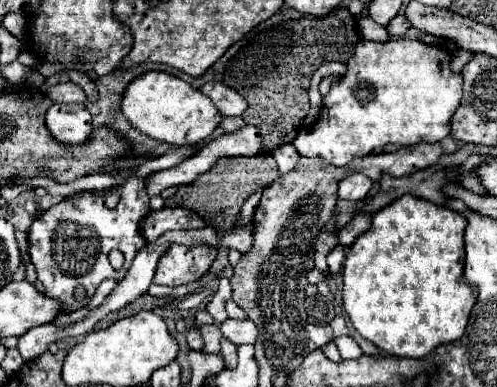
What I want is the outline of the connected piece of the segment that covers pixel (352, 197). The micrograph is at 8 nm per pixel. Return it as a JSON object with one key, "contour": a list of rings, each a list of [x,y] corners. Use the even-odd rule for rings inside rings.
{"contour":[[[352,173],[338,187],[338,197],[348,199],[348,201],[360,201],[368,195],[370,189],[372,189],[372,179],[370,177],[366,177],[364,173]]]}

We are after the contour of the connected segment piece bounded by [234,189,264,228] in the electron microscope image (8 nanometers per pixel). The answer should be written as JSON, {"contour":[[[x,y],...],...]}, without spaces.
{"contour":[[[259,189],[256,193],[253,193],[242,206],[240,215],[234,228],[241,223],[248,223],[253,220],[255,210],[260,202],[264,189]]]}

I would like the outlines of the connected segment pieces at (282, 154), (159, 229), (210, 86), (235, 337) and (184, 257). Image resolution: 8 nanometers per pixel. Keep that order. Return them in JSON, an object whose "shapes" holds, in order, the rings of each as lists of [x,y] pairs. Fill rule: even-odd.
{"shapes":[[[[292,144],[282,145],[270,151],[270,155],[273,155],[278,163],[279,176],[289,173],[298,163],[298,155],[296,155],[296,151],[292,149]]],[[[164,207],[160,211],[150,211],[144,219],[142,235],[146,241],[156,241],[160,235],[172,229],[202,229],[206,227],[204,219],[198,219],[194,211],[182,207]]],[[[210,81],[210,83],[206,83],[200,91],[214,101],[214,105],[218,107],[218,111],[220,111],[224,117],[238,117],[238,115],[242,115],[242,113],[246,111],[246,107],[248,107],[246,99],[244,99],[238,91],[234,91],[232,87],[224,85],[222,81]]],[[[226,319],[224,325],[220,327],[222,335],[228,337],[234,345],[244,345],[244,343],[254,343],[258,329],[250,319],[236,321],[236,319]]],[[[170,243],[166,253],[160,257],[154,283],[156,285],[184,285],[190,281],[198,281],[210,269],[216,259],[216,247],[198,243],[198,245],[182,245]]]]}

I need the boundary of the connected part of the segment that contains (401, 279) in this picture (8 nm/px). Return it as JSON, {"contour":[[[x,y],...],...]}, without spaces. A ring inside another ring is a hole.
{"contour":[[[410,195],[374,213],[372,227],[350,245],[342,267],[344,309],[364,339],[388,355],[422,359],[438,345],[462,337],[478,299],[476,289],[464,279],[464,229],[466,219],[460,213]]]}

